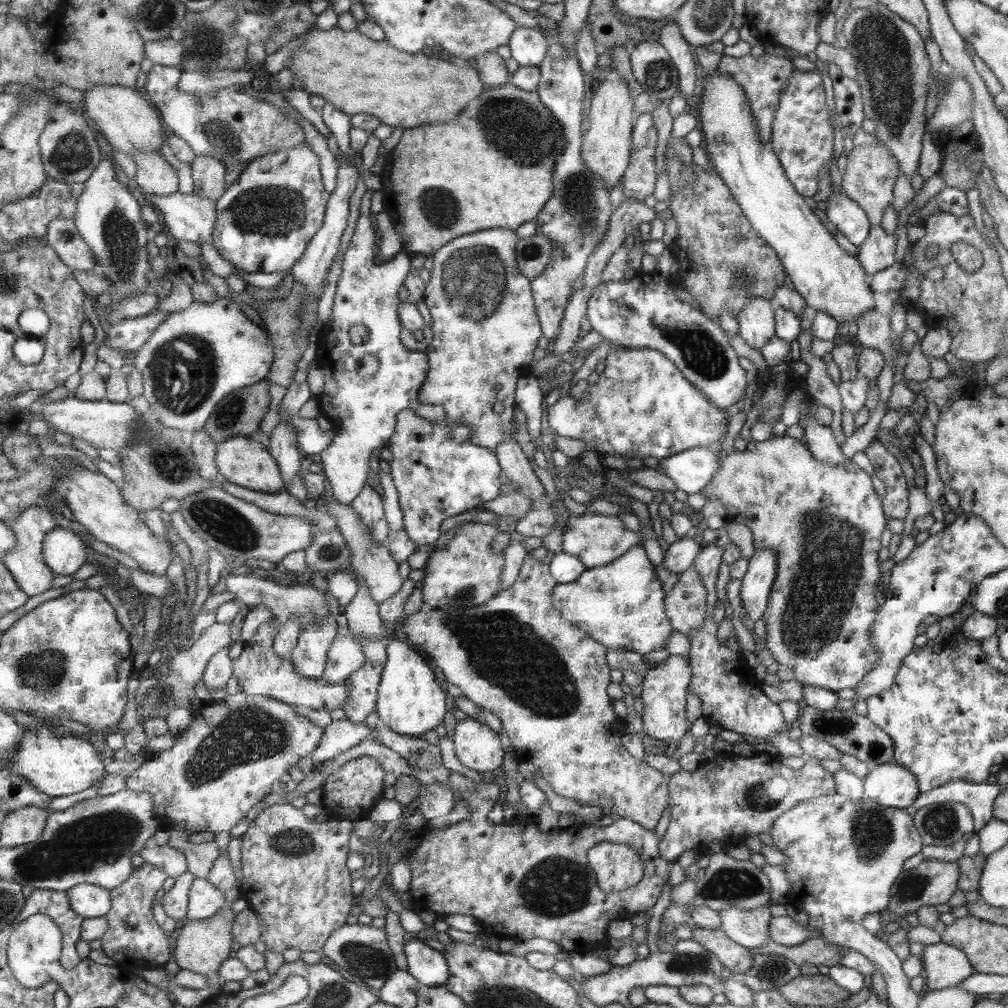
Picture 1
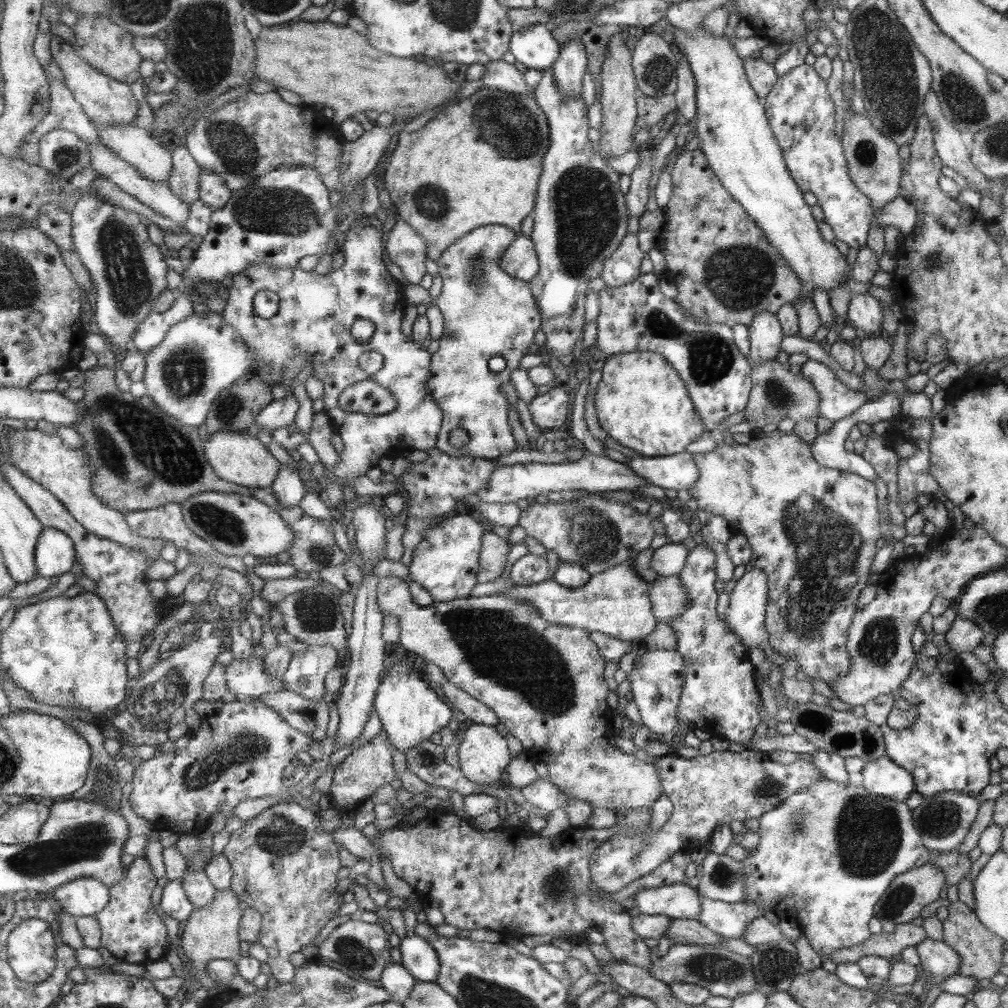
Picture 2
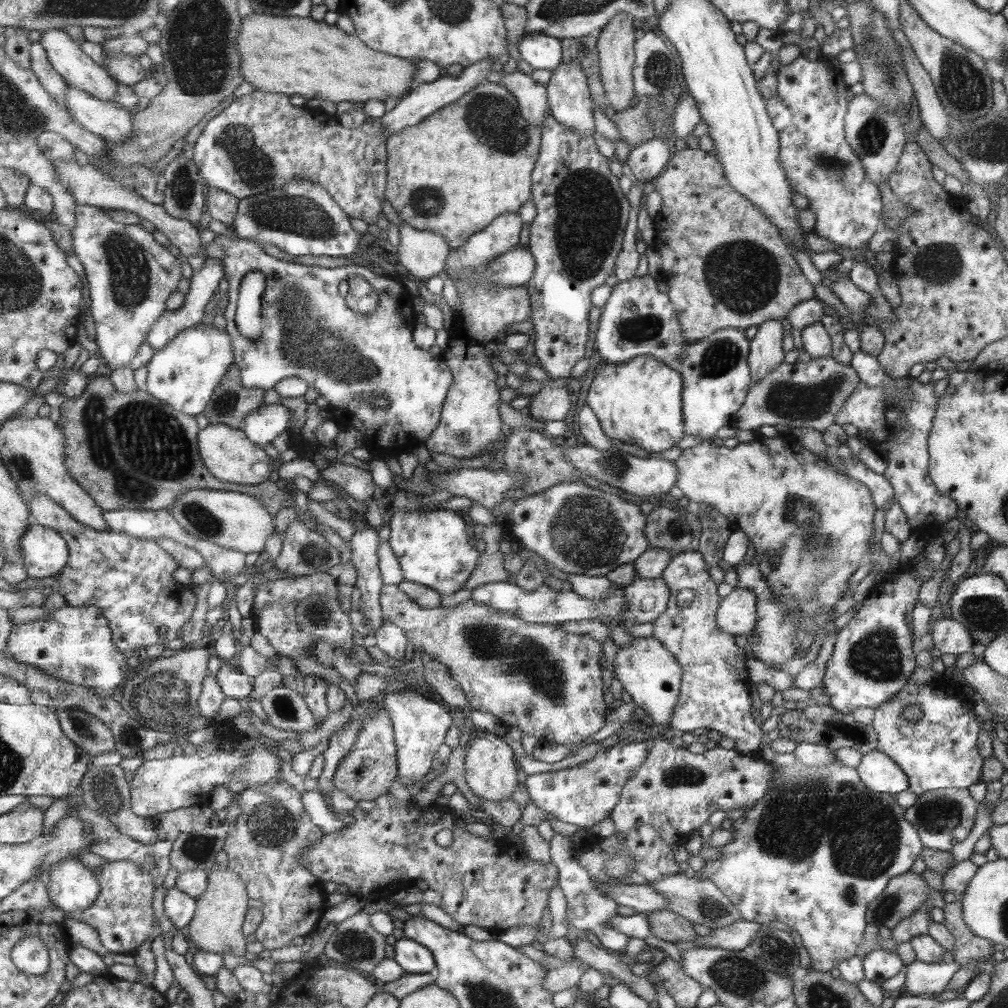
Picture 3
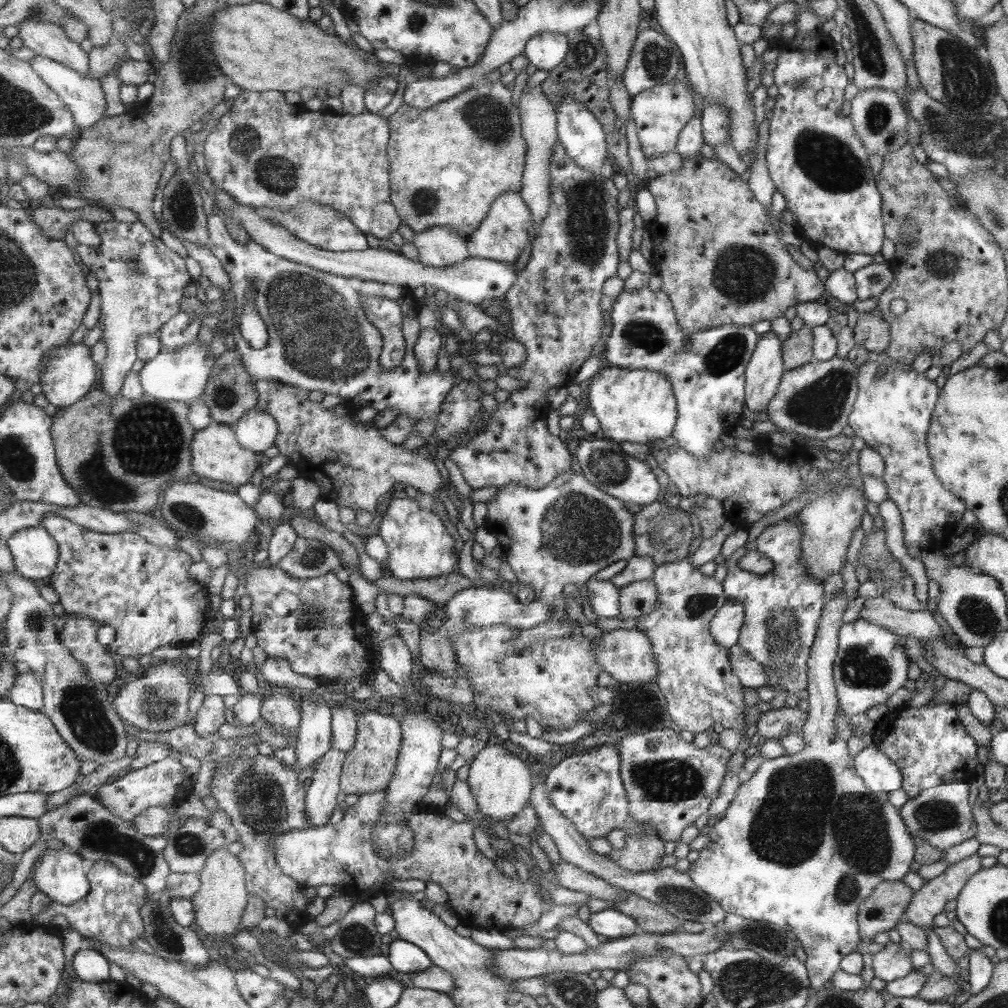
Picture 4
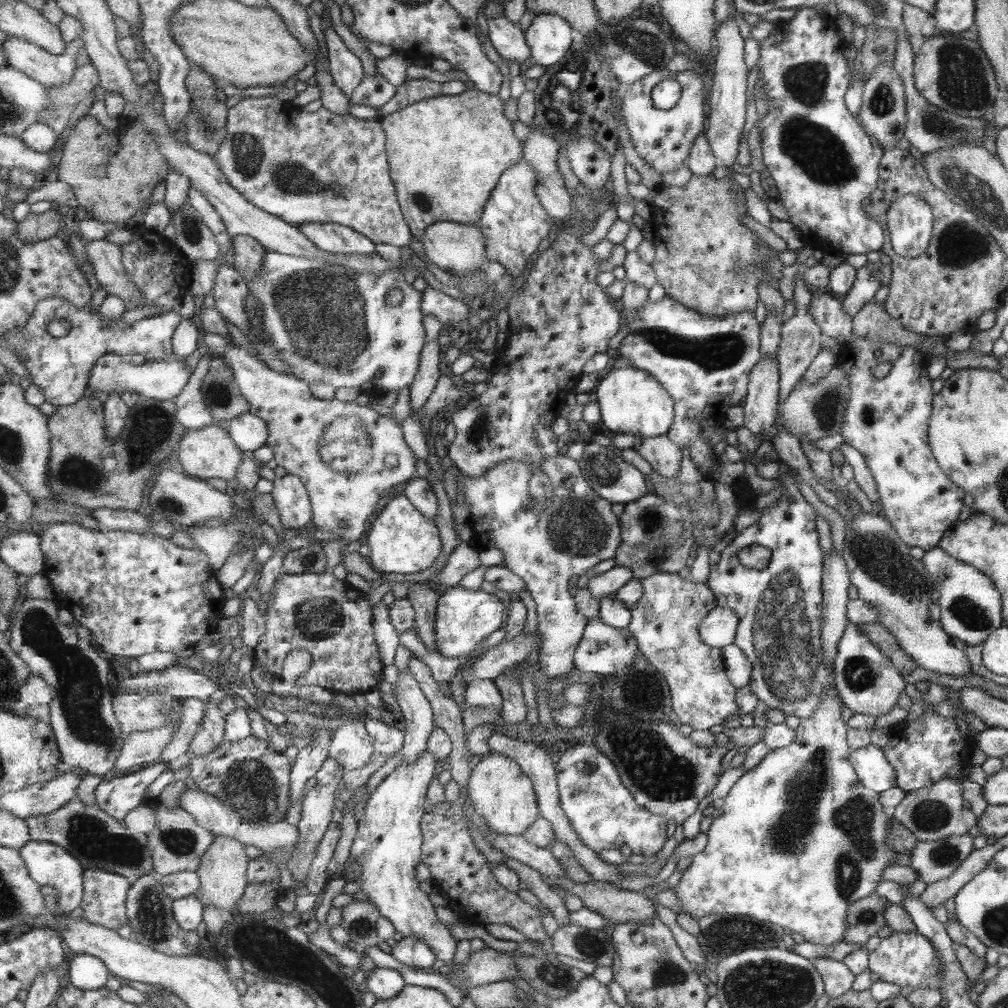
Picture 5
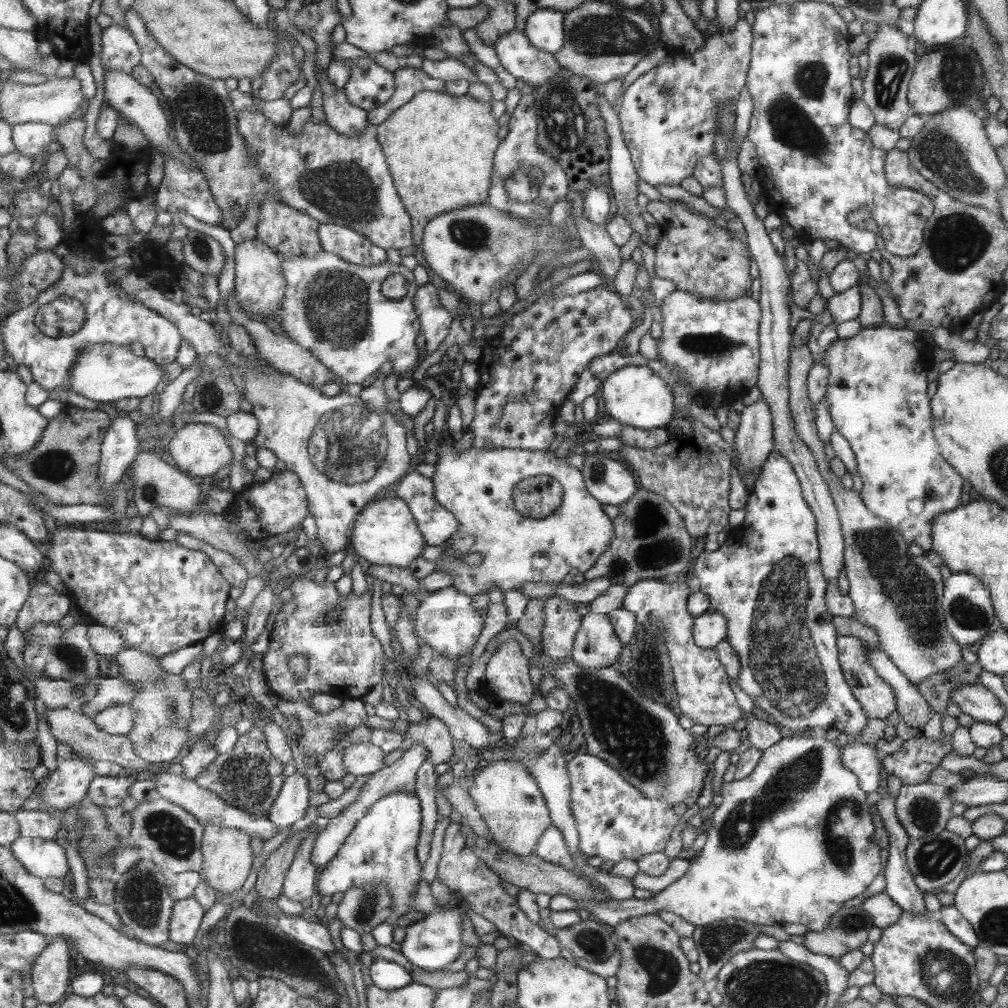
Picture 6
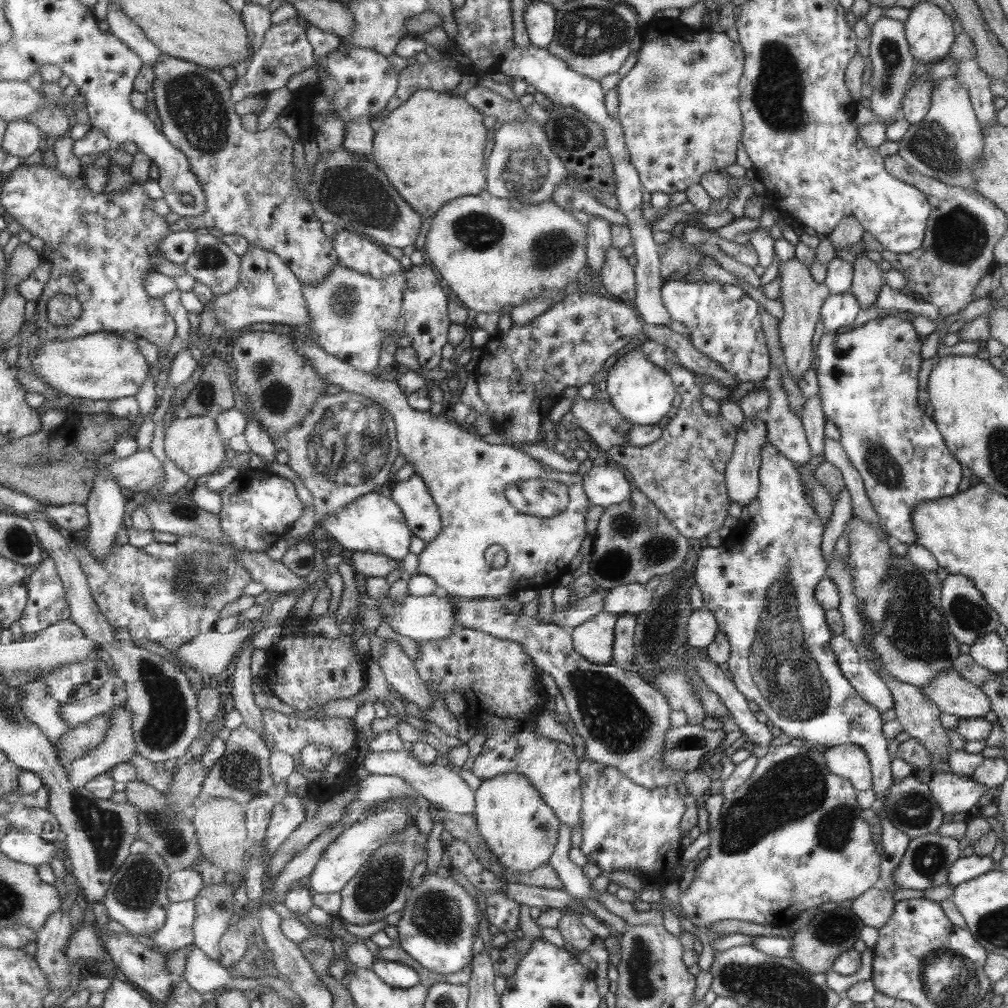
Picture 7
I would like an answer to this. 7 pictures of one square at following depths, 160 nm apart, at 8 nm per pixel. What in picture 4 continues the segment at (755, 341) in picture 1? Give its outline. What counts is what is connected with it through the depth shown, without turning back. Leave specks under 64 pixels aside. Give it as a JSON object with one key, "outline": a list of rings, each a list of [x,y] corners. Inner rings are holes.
{"outline":[[[774,332],[759,336],[759,342],[745,368],[745,408],[751,412],[766,410],[769,401],[775,396],[784,373],[780,346],[780,340]]]}

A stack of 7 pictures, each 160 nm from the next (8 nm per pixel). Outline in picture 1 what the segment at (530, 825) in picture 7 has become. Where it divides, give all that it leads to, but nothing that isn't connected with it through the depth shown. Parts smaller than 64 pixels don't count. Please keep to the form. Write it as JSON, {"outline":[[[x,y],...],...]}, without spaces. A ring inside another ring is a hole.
{"outline":[[[458,715],[452,737],[454,756],[467,768],[489,776],[491,770],[499,768],[503,760],[503,750],[497,735],[489,725],[481,724],[481,721],[469,716]]]}

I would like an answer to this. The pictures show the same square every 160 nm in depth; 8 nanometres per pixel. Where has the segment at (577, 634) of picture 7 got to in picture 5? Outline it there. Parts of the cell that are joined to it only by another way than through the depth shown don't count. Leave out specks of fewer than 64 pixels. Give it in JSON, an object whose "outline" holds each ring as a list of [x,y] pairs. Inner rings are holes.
{"outline":[[[596,615],[589,618],[584,639],[577,644],[572,661],[576,669],[584,674],[593,672],[606,677],[632,663],[637,650],[636,638],[629,633],[628,629],[615,629],[611,625],[604,624],[600,616]]]}

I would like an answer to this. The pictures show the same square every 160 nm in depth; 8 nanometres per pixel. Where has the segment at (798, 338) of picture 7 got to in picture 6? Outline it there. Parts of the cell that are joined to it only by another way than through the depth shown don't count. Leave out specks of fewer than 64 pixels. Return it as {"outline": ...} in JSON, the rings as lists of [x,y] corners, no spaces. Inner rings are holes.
{"outline":[[[805,343],[795,347],[790,344],[788,358],[789,410],[794,418],[796,433],[815,457],[818,471],[825,479],[825,484],[827,484],[829,494],[831,494],[831,500],[835,504],[835,512],[844,540],[843,568],[848,580],[847,595],[852,600],[855,610],[853,616],[865,627],[873,628],[873,631],[877,633],[879,643],[881,643],[880,650],[890,658],[897,670],[904,674],[911,684],[917,685],[931,674],[947,671],[948,668],[955,666],[957,660],[959,660],[960,645],[951,636],[947,636],[948,630],[947,626],[943,624],[944,614],[939,604],[939,600],[942,600],[941,592],[944,592],[943,578],[939,574],[939,567],[935,568],[935,574],[933,574],[931,566],[925,566],[925,564],[921,566],[921,560],[925,562],[926,559],[923,556],[919,558],[919,562],[911,562],[911,556],[907,554],[908,542],[905,542],[901,534],[881,518],[869,512],[867,506],[861,501],[859,493],[855,493],[855,490],[852,489],[843,489],[840,479],[832,473],[831,468],[828,468],[829,459],[823,454],[824,443],[819,439],[819,432],[816,430],[815,412],[813,412],[813,405],[807,394],[807,375],[813,365],[813,357],[811,357]]]}

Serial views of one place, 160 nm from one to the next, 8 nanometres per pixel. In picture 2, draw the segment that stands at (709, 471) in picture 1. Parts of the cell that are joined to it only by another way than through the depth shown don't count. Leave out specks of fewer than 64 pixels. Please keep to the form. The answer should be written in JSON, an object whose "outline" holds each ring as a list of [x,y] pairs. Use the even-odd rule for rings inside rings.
{"outline":[[[684,450],[667,456],[627,458],[626,461],[637,476],[668,494],[677,490],[687,490],[699,478],[695,459]]]}

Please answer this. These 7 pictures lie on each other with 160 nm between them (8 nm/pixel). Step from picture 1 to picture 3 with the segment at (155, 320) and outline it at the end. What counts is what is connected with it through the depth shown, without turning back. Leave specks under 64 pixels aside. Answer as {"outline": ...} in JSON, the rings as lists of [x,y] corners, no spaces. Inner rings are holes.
{"outline":[[[254,90],[250,94],[243,95],[241,97],[236,97],[227,108],[221,111],[220,114],[218,114],[216,117],[213,117],[206,124],[194,146],[193,160],[195,160],[195,162],[199,165],[200,173],[206,178],[209,187],[218,188],[219,190],[228,192],[229,194],[236,196],[240,200],[239,212],[234,224],[234,228],[231,228],[231,230],[233,230],[234,233],[237,235],[236,238],[250,240],[251,242],[257,243],[260,247],[263,248],[265,248],[267,244],[273,244],[277,246],[277,248],[279,248],[280,250],[283,250],[286,253],[291,254],[293,256],[305,256],[312,254],[315,256],[349,257],[351,256],[351,254],[357,254],[357,252],[359,252],[359,250],[363,248],[363,238],[361,238],[361,233],[355,231],[355,228],[351,229],[351,220],[349,220],[349,217],[359,218],[368,224],[375,224],[375,222],[379,220],[379,216],[383,214],[383,200],[386,200],[386,191],[388,190],[388,138],[383,138],[384,130],[385,127],[383,121],[380,118],[368,117],[363,126],[360,126],[359,128],[347,128],[345,125],[342,125],[340,123],[340,119],[338,116],[331,115],[329,113],[324,113],[323,111],[320,110],[314,110],[312,108],[308,108],[307,106],[301,107],[293,106],[293,104],[291,104],[291,98],[289,98],[289,95],[287,94],[267,93]],[[207,256],[203,267],[190,278],[190,291],[186,295],[185,304],[179,310],[165,313],[153,325],[147,342],[158,352],[162,348],[165,348],[170,342],[173,342],[181,332],[199,326],[201,322],[203,322],[203,318],[205,318],[206,308],[210,300],[213,299],[213,296],[219,294],[218,286],[223,278],[225,279],[224,264],[222,264],[220,260],[215,260]]]}

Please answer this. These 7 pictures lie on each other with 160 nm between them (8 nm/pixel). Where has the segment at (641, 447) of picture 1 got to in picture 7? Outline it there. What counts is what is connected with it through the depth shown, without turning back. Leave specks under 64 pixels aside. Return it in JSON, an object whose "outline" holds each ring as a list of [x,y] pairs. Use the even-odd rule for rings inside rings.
{"outline":[[[638,347],[619,357],[607,370],[604,380],[609,402],[625,420],[633,424],[655,425],[655,422],[659,422],[671,408],[676,391],[670,374],[665,374],[661,368],[647,361]]]}

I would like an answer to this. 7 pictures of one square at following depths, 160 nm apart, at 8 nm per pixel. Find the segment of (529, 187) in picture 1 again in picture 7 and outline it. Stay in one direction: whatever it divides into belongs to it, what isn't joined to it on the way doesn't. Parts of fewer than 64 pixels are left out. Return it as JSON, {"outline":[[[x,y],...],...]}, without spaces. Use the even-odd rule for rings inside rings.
{"outline":[[[418,91],[413,95],[405,104],[397,107],[393,112],[390,112],[388,116],[383,119],[383,124],[376,131],[374,139],[374,155],[375,162],[387,172],[389,180],[392,181],[393,186],[398,189],[401,196],[404,197],[413,208],[416,208],[418,213],[422,214],[425,218],[434,218],[434,216],[450,201],[455,198],[461,198],[464,196],[475,196],[481,194],[481,191],[487,190],[488,177],[483,174],[483,156],[485,156],[485,148],[487,148],[487,128],[483,124],[484,114],[474,106],[471,106],[465,100],[464,96],[455,96],[448,93],[436,92],[436,91]]]}

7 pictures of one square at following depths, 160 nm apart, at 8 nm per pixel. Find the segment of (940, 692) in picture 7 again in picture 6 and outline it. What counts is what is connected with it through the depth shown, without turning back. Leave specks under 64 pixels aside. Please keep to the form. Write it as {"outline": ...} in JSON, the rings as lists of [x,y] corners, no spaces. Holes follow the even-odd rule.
{"outline":[[[979,683],[959,685],[953,688],[949,697],[961,714],[971,716],[975,722],[996,725],[1004,713],[1004,705],[1001,701]]]}

